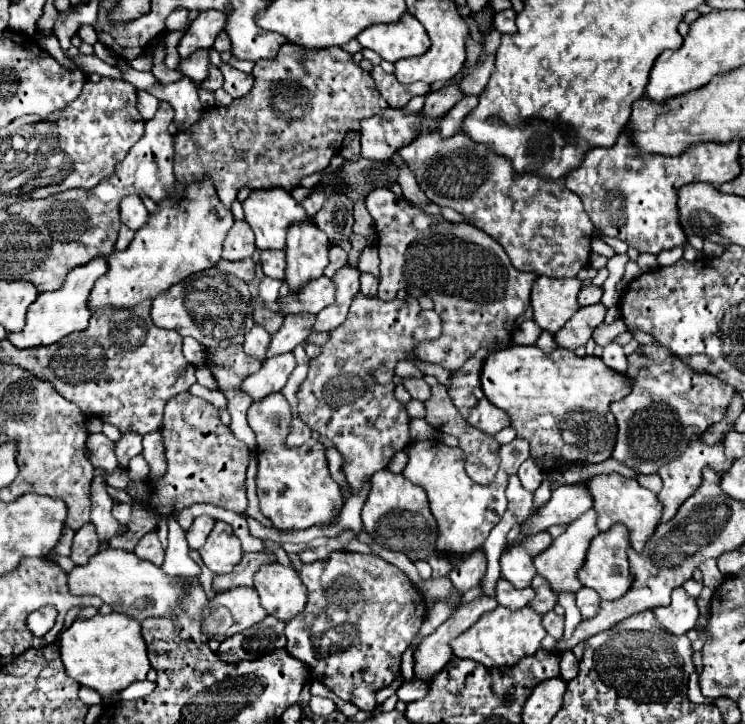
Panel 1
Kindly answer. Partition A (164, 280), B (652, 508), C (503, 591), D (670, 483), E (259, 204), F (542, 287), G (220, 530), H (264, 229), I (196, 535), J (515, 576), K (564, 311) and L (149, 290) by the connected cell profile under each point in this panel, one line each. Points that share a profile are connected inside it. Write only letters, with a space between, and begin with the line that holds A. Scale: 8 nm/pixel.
A L
B
C
D
E H
F K
G
I
J

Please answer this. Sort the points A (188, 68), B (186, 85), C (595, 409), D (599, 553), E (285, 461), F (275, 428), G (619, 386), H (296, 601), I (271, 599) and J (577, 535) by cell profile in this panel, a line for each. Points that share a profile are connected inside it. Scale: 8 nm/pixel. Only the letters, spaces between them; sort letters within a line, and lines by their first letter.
A
B
C G
D
E F
H I
J

